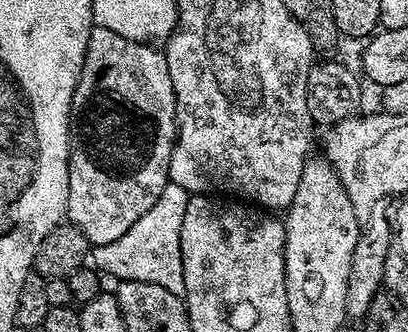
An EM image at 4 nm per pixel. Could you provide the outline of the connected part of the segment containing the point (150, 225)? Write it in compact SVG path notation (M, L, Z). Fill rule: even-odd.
M167 184L162 193L162 198L156 200L156 204L144 216L140 216L140 220L136 224L132 224L132 228L128 232L124 232L124 236L120 240L116 240L113 246L100 246L96 250L96 258L98 254L99 271L107 270L110 274L115 274L118 280L144 280L148 284L160 284L164 288L168 288L168 292L182 296L185 295L184 288L184 268L180 261L180 224L184 224L184 208L186 207L186 199L188 195L184 188Z

